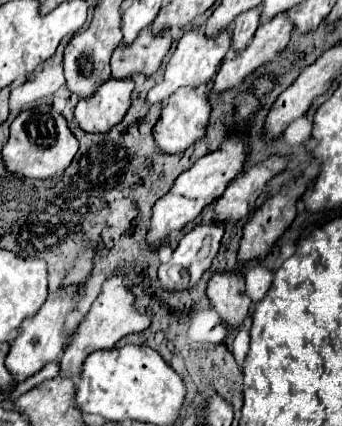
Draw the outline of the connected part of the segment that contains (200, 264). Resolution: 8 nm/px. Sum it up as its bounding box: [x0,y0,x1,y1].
[158,221,224,291]

